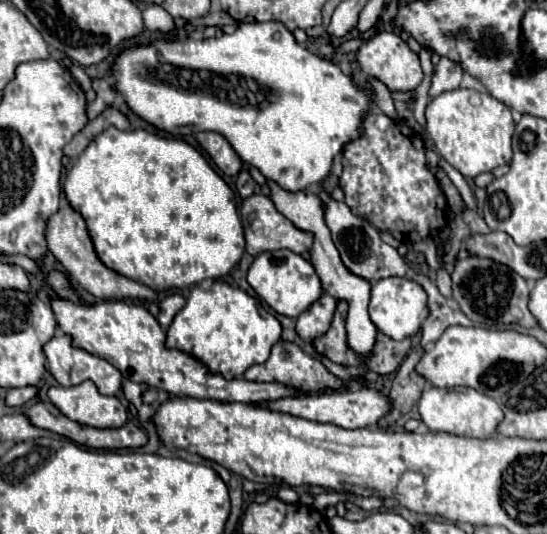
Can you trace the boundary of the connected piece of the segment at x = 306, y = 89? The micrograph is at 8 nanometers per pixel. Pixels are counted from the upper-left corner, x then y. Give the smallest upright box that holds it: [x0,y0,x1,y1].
[111,22,369,190]

